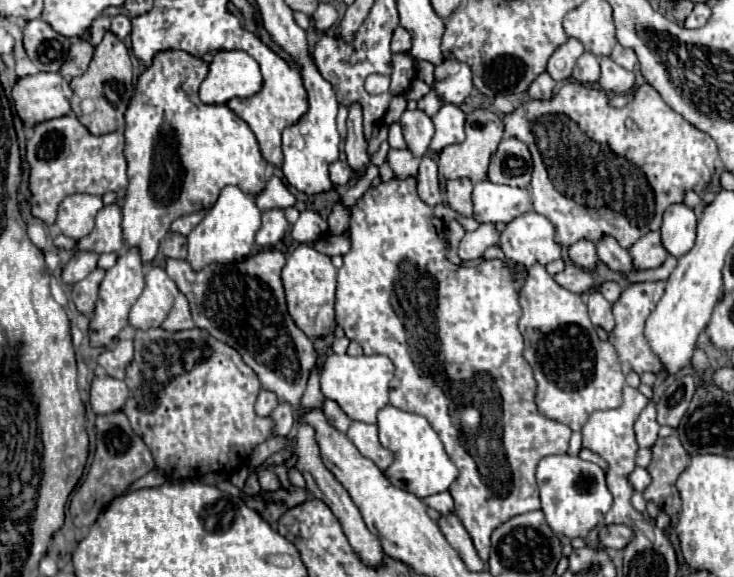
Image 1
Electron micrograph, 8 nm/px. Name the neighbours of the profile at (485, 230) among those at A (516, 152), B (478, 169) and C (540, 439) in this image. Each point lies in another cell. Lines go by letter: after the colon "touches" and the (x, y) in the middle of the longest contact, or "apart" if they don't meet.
A: apart
B: apart
C: touches (473, 261)

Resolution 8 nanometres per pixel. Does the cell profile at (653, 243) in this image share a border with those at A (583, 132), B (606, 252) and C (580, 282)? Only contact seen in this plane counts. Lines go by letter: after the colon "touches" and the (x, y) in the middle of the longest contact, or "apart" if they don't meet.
A: touches (641, 237)
B: touches (632, 260)
C: apart

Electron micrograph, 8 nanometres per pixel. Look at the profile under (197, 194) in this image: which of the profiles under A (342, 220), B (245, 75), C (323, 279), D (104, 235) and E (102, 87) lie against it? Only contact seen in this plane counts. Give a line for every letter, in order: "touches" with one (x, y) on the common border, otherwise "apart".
A: apart
B: touches (199, 95)
C: apart
D: touches (121, 228)
E: touches (127, 107)

